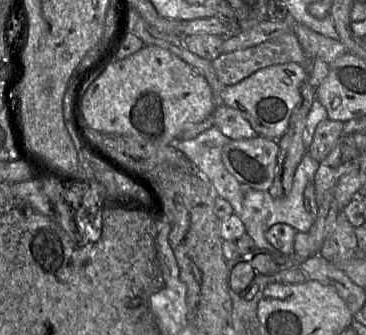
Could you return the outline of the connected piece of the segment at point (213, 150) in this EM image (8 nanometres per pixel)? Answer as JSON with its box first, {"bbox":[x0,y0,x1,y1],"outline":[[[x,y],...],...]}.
{"bbox":[169,126,319,253],"outline":[[[212,126],[194,139],[176,140],[175,138],[169,145],[182,152],[193,162],[206,175],[216,195],[230,203],[234,214],[243,223],[245,233],[252,238],[256,248],[266,249],[270,253],[281,253],[267,241],[265,233],[271,226],[279,223],[288,224],[298,232],[309,232],[313,225],[314,218],[306,211],[303,196],[307,185],[314,182],[319,162],[306,152],[296,168],[289,194],[284,198],[274,199],[268,191],[255,190],[242,184],[227,171],[222,161],[221,152],[224,145],[230,140],[231,139],[225,136],[219,128]]]}

